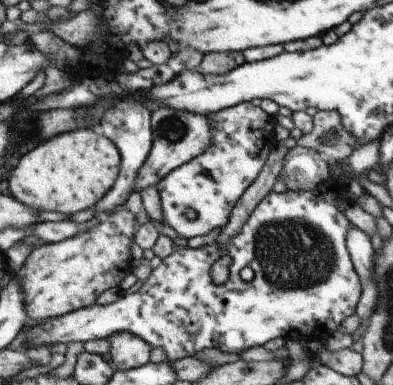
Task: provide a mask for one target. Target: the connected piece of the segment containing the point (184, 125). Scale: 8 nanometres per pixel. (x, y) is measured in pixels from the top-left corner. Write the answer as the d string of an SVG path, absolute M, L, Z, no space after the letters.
M156 108L153 111L152 127L155 137L154 145L148 160L138 172L136 186L134 186L137 193L140 190L146 190L148 186L157 186L172 170L176 170L182 164L187 164L190 160L201 156L215 142L211 118L202 116L202 114L176 110L176 108Z

